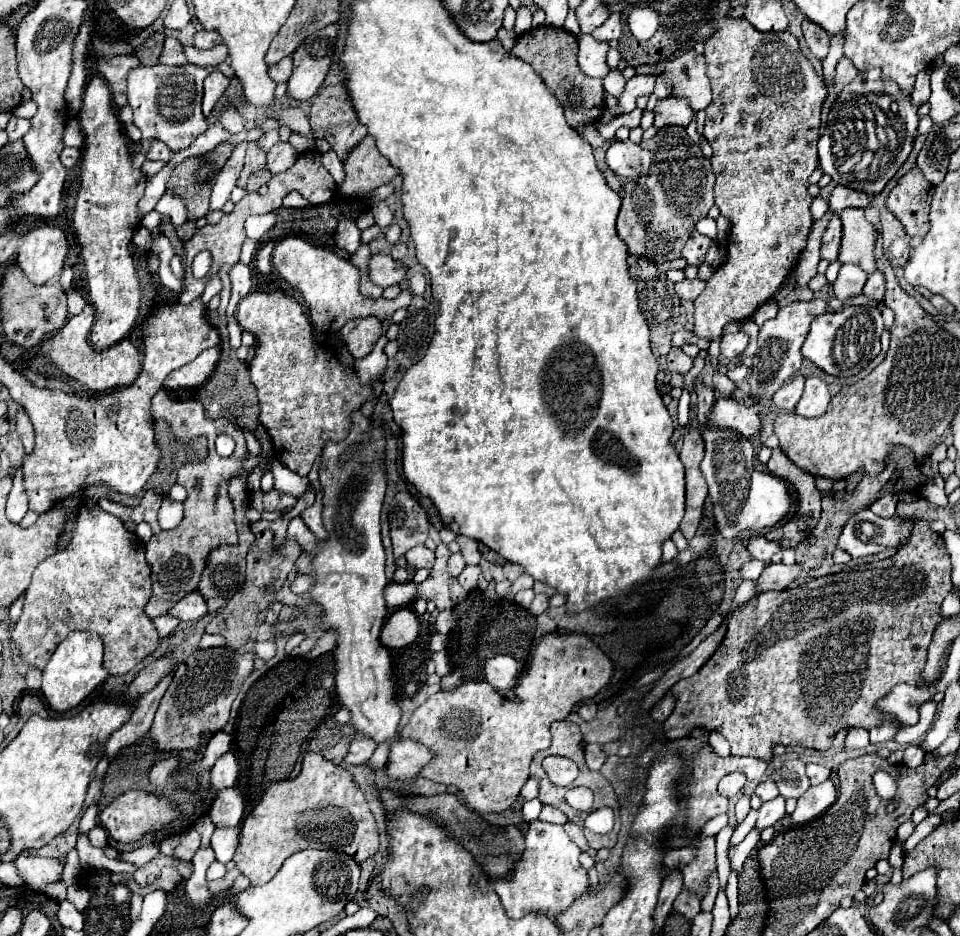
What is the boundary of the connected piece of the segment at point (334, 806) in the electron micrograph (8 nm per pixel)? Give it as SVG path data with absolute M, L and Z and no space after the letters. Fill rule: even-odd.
M307 754L303 760L301 774L297 778L287 778L281 782L273 782L261 802L253 808L253 812L243 820L241 834L239 834L239 846L233 856L239 872L251 880L251 886L259 886L263 882L269 882L281 864L295 852L301 852L305 848L317 848L317 850L337 850L345 852L355 858L355 862L365 862L369 856L373 856L379 848L379 834L375 818L365 802L363 792L353 782L353 776L343 770L341 766L325 760L319 754Z

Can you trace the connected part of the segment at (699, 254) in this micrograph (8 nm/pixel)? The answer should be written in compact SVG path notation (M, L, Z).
M695 230L691 234L691 240L685 242L681 256L687 260L687 264L701 264L705 260L705 252L709 246L711 246L711 240L707 240L707 236L703 236Z

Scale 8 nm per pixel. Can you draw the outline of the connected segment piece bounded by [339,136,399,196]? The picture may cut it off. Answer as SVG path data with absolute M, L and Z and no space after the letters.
M367 136L345 162L345 182L339 186L343 196L365 196L367 192L387 184L399 172L389 164L385 156L375 148L371 136Z

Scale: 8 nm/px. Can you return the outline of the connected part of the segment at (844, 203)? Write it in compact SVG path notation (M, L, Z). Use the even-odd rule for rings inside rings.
M835 186L829 198L829 208L837 214L847 208L867 208L867 206L869 206L869 196L865 192L855 192L845 186Z

